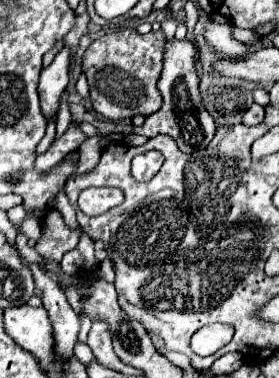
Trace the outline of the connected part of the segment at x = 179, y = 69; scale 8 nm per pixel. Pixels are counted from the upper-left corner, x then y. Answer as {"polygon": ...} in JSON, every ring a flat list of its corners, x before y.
{"polygon":[[176,38,166,40,166,44,164,44,164,70,162,70,162,78,158,82,164,104,156,114,146,118,142,128,134,128,136,134,142,134,146,138,152,138,156,134,166,134,176,140,176,144,182,152,196,152,196,150,202,150,210,144,210,140,216,132,216,124,214,124,212,116,206,112,206,108,202,106,194,54,196,54,196,50,188,40,176,40]]}

